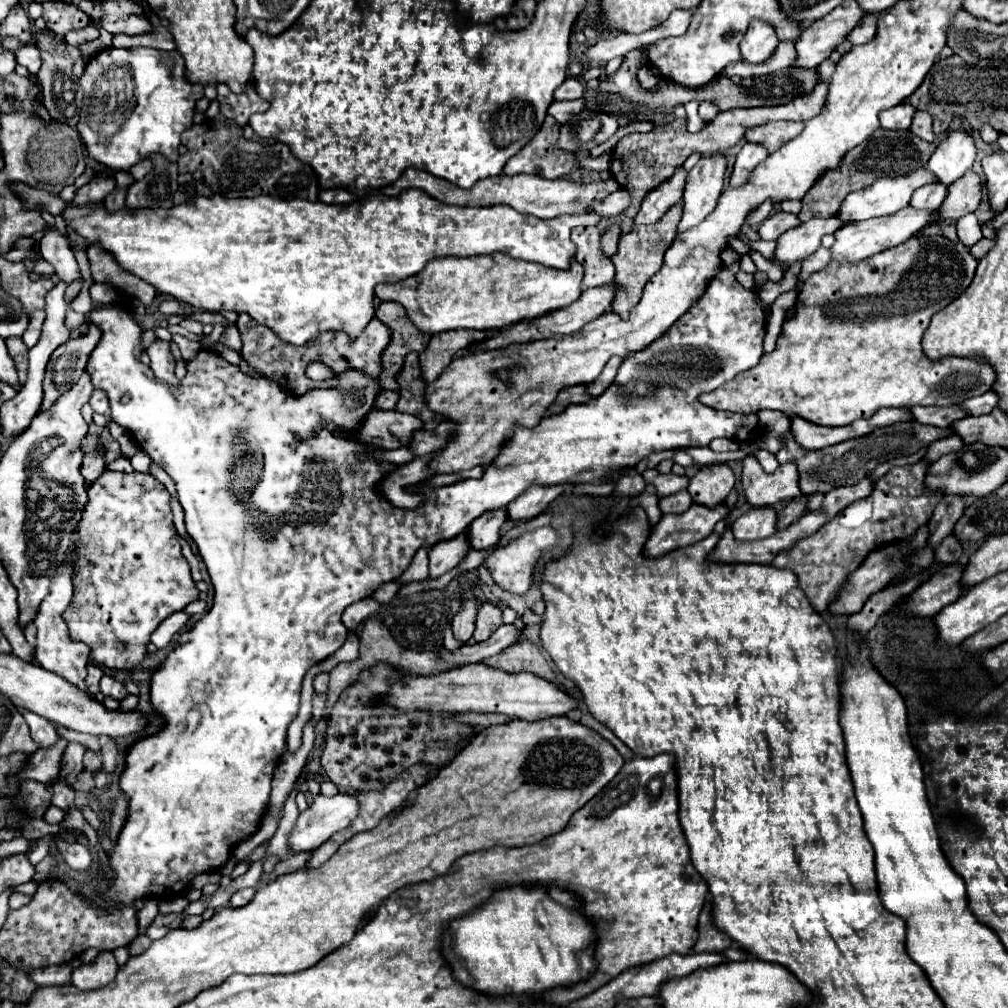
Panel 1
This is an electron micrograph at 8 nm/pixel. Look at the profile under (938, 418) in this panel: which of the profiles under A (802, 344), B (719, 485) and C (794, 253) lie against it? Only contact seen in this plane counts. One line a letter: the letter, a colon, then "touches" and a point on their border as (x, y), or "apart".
A: touches (934, 405)
B: apart
C: apart

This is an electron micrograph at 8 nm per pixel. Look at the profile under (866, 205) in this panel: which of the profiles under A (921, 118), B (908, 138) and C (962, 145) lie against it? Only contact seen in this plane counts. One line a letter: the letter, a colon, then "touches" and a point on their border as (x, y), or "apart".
A: apart
B: touches (873, 182)
C: touches (929, 173)

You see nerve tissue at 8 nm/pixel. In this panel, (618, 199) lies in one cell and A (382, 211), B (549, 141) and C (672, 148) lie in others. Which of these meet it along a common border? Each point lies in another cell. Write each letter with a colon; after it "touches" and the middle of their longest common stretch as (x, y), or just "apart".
A: touches (599, 214)
B: apart
C: touches (632, 201)

